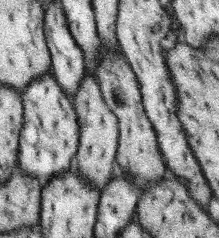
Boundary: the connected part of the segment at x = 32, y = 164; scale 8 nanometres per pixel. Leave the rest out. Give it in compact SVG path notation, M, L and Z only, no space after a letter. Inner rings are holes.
M50 70L28 85L21 98L24 123L19 137L17 163L26 175L33 175L46 183L53 175L62 175L75 165L74 157L79 148L78 117L72 97L63 92Z

